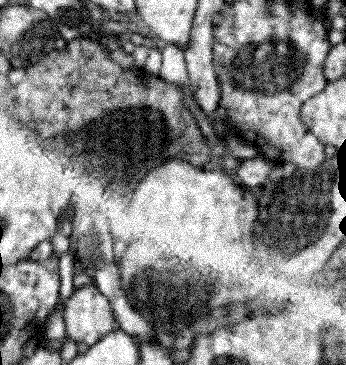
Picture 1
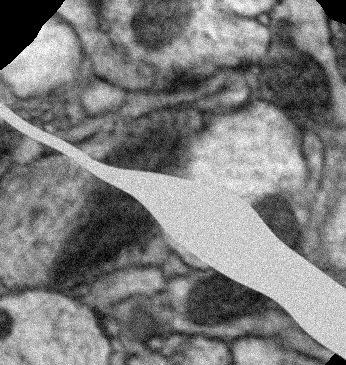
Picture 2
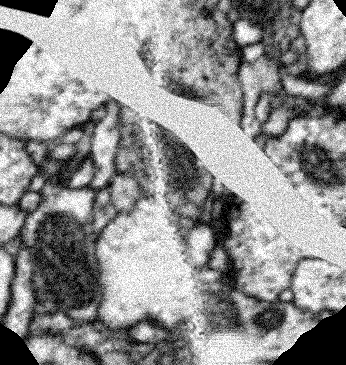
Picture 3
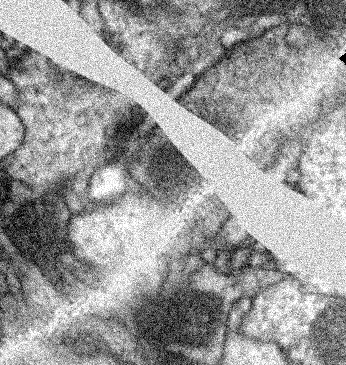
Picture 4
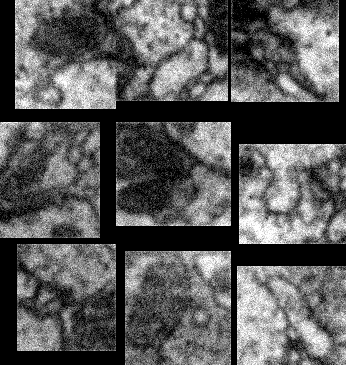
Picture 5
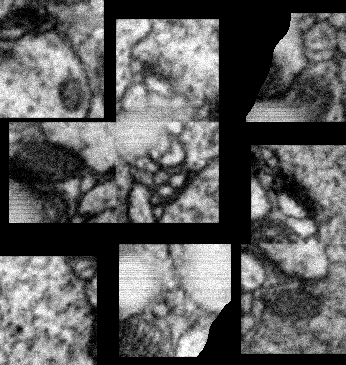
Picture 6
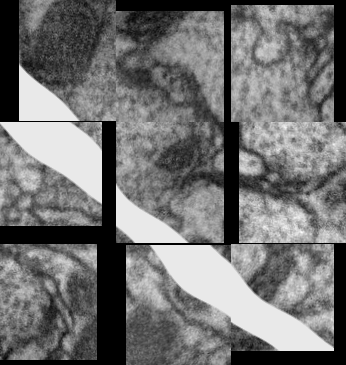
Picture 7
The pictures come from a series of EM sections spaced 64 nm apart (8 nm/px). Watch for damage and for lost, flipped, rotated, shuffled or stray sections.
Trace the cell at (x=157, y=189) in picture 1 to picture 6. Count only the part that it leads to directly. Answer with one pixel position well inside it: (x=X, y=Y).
(x=34, y=88)

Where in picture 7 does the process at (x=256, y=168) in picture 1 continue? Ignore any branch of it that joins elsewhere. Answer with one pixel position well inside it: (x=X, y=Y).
(x=246, y=164)

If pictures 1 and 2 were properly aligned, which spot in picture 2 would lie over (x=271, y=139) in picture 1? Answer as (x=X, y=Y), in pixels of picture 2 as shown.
(x=222, y=52)

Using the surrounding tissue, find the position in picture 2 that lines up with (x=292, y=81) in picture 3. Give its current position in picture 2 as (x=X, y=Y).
(x=81, y=77)

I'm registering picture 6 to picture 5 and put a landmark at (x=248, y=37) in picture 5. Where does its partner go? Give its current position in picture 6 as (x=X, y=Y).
(x=280, y=210)

